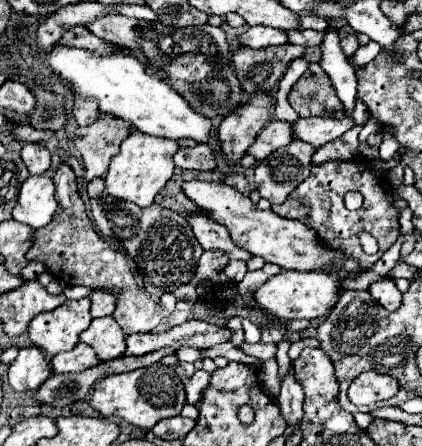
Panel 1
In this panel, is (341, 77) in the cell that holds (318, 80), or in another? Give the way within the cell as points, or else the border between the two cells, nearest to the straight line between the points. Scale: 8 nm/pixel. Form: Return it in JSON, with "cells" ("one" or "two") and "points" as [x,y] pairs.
{"cells":"two","points":[[319,64],[326,71],[328,77],[330,77],[332,85],[336,89],[340,101],[343,103],[345,112]]}

